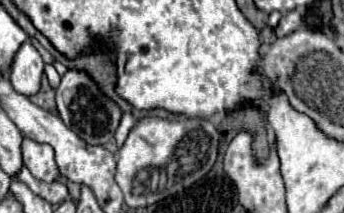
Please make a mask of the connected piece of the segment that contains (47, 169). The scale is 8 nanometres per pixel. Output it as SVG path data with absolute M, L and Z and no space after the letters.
M23 139L23 161L25 167L31 171L31 175L41 181L51 183L59 177L53 159L53 149L49 145L37 145L29 139Z

